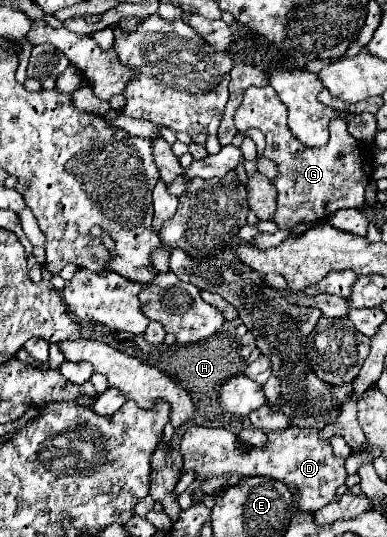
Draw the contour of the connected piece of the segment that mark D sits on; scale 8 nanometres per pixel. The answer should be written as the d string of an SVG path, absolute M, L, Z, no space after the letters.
M192 426L184 434L180 446L180 452L184 456L184 472L196 470L198 480L206 480L226 472L234 476L270 476L284 484L294 484L300 490L300 508L310 512L324 508L336 496L336 488L346 482L346 460L334 456L330 442L322 440L318 436L318 430L290 426L284 432L268 434L268 440L270 442L264 450L250 448L248 452L242 452L230 430Z

